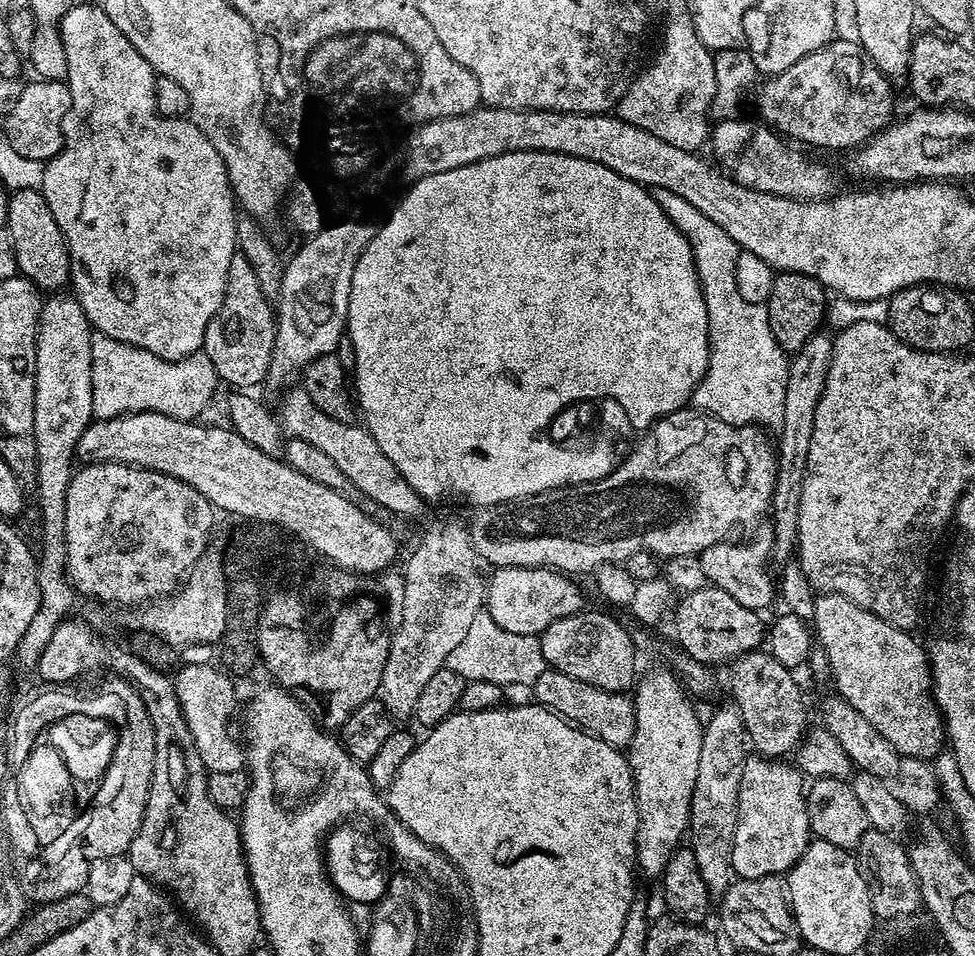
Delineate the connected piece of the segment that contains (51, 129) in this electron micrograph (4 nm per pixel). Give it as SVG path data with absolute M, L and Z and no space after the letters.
M33 79L33 84L28 84L20 92L20 97L12 104L8 112L8 121L3 121L2 127L8 132L10 145L18 150L25 158L38 159L43 162L52 160L64 145L64 119L72 99L67 83L62 80Z

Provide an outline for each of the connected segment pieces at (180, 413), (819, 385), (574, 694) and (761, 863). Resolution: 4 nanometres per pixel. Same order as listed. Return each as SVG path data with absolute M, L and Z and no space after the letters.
M97 335L92 358L92 414L96 420L112 420L134 412L157 412L175 420L195 421L196 416L212 400L218 377L210 358L203 350L181 360L163 360L141 348L118 342L109 336Z
M824 335L812 336L803 350L791 357L788 369L786 406L782 427L779 429L778 448L784 452L784 468L792 468L792 480L796 480L796 468L800 468L800 460L808 457L810 434L814 434L814 414L818 410L818 402L822 402L822 390L826 386L828 367L832 361L834 340L831 335Z
M545 667L538 682L531 685L530 692L536 695L533 697L535 703L539 704L540 707L548 708L554 714L567 720L568 723L581 728L583 732L589 732L591 736L596 736L602 742L606 742L611 748L624 750L631 745L636 730L636 705L625 693L607 692L598 686L590 686L590 682L578 682L578 678L570 678L570 674L562 674L550 667Z
M756 754L748 758L745 762L744 770L741 778L741 788L738 790L737 804L737 833L734 834L734 850L733 850L733 870L735 875L742 880L753 880L754 878L762 878L763 876L780 876L787 873L802 858L802 854L807 850L812 836L812 827L808 821L808 802L806 799L806 780L798 767L791 763L786 763L783 759L769 759L762 755Z

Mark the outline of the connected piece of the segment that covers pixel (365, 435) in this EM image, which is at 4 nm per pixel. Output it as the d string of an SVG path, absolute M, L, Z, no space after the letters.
M303 386L289 387L281 396L284 396L280 400L280 412L278 410L281 429L289 437L310 442L310 446L318 446L318 450L324 451L336 463L338 470L342 470L342 474L350 478L350 482L365 501L373 500L378 507L415 522L427 518L430 513L429 501L423 500L414 490L414 486L410 486L410 482L402 478L398 466L394 466L394 462L390 462L390 458L382 454L382 446L374 442L367 427L359 423L356 425L356 422L330 418L330 414L322 414L322 410L318 410L318 406L310 402L310 394L306 394Z

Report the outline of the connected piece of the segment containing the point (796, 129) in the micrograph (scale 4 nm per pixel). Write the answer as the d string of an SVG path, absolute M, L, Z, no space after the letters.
M834 38L786 71L765 79L768 81L757 87L759 119L783 137L816 148L852 150L871 140L893 123L894 86L887 76L872 68L868 94L862 94L863 56L859 41Z

